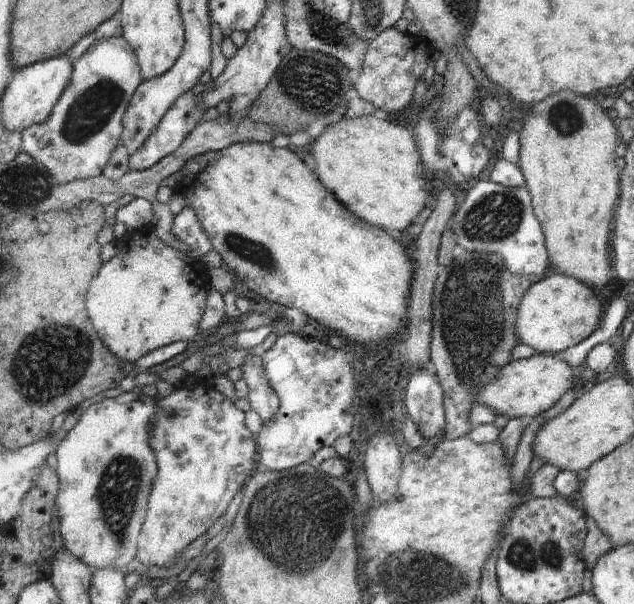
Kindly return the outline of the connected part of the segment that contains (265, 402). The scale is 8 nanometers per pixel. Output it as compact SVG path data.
M251 352L251 355L245 357L245 363L241 367L243 371L243 378L247 381L249 387L249 395L247 399L251 404L251 408L255 411L261 420L269 421L277 415L279 411L279 397L275 391L271 389L261 365L261 356Z

